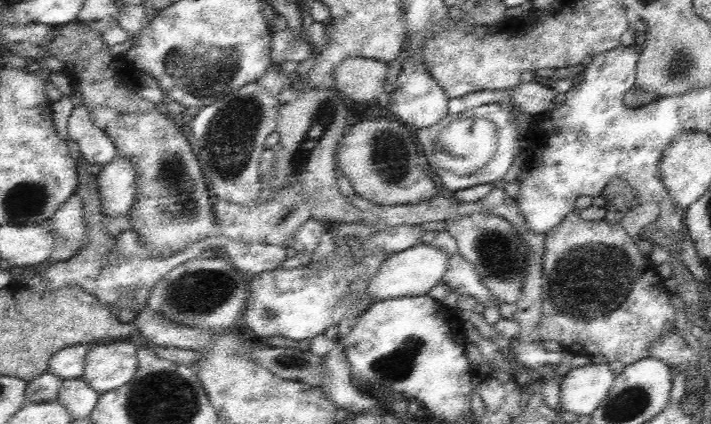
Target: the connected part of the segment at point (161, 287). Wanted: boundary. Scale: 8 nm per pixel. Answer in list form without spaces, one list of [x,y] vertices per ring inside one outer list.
[[[218,253],[212,258],[198,256],[176,266],[158,284],[153,286],[147,308],[188,326],[196,325],[209,328],[209,330],[218,327],[232,327],[240,324],[242,311],[248,298],[248,282],[248,277],[240,270],[237,270],[225,255]]]

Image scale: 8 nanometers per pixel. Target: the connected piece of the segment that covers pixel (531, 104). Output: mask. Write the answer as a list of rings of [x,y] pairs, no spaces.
[[[520,81],[516,86],[509,88],[510,100],[526,114],[534,118],[540,113],[549,112],[559,103],[561,96],[556,94],[550,86],[544,86],[537,81]]]

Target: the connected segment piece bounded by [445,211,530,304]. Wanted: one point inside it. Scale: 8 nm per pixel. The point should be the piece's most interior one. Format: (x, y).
(486, 240)

